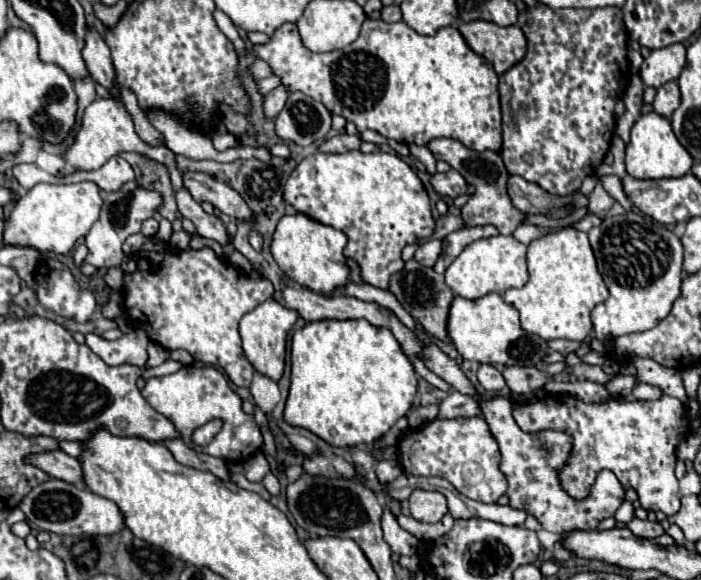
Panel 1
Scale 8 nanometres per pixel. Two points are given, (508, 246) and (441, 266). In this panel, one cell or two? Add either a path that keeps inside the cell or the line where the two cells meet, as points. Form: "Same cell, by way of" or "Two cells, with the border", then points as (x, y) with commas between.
Two cells, with the border (443, 274), (454, 262), (454, 259), (470, 243), (480, 239), (497, 237), (502, 233)

